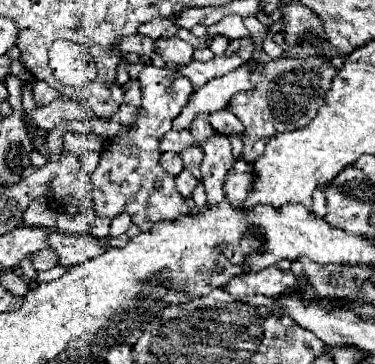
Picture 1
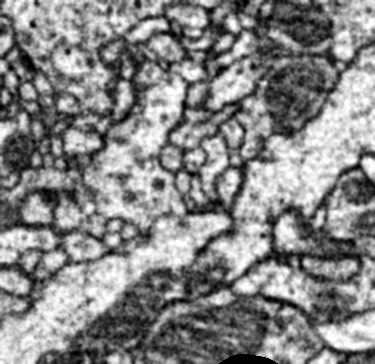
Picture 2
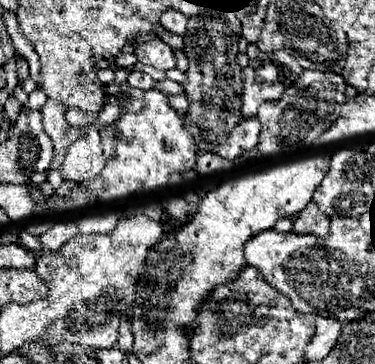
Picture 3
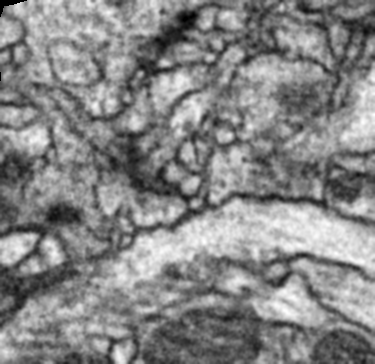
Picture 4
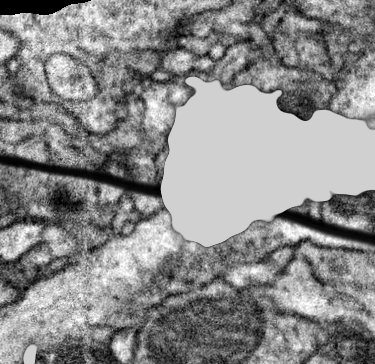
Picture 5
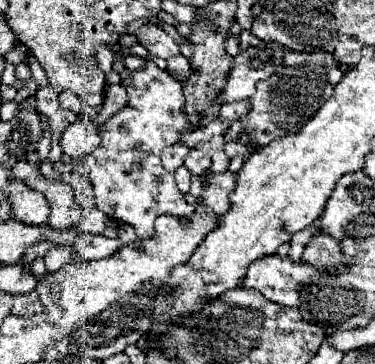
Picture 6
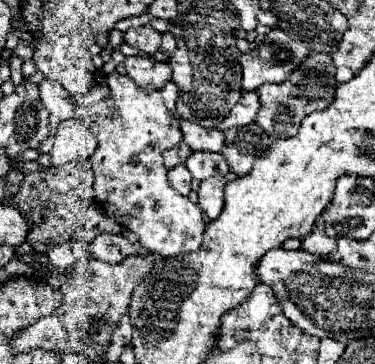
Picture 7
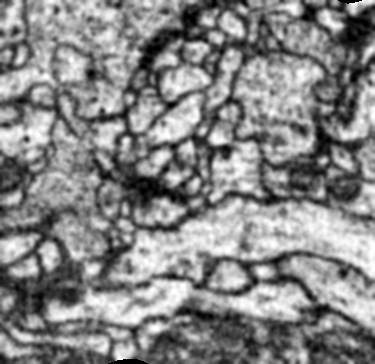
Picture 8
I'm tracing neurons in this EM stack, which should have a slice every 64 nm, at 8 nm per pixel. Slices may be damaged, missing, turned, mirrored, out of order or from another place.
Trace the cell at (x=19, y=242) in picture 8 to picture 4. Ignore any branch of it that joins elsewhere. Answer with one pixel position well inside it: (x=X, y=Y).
(x=10, y=250)

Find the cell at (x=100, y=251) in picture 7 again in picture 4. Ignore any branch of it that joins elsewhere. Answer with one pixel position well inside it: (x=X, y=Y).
(x=54, y=252)

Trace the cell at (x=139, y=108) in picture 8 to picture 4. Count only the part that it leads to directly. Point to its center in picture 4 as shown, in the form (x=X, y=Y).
(x=133, y=122)

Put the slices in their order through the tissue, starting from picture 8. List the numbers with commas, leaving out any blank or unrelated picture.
8, 4, 5, 1, 2, 6, 3, 7

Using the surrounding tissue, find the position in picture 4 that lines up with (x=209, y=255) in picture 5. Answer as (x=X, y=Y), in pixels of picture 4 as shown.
(x=207, y=266)

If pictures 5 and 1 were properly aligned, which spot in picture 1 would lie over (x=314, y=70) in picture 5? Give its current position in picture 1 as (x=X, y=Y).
(x=316, y=61)

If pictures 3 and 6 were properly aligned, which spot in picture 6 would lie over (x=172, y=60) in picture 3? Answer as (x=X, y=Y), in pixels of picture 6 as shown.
(x=168, y=45)

